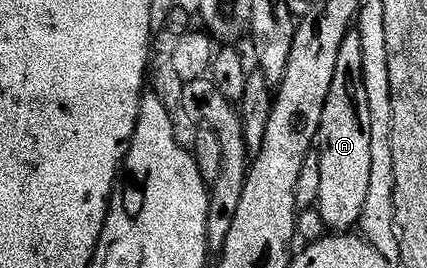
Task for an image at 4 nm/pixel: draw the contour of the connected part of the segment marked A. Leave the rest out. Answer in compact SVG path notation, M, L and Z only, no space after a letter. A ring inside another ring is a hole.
M349 32L337 56L333 84L321 112L317 153L321 168L321 192L317 211L331 232L347 232L358 227L365 200L373 188L371 169L375 154L371 151L371 98L367 95L367 78L363 75L365 45L358 33Z

